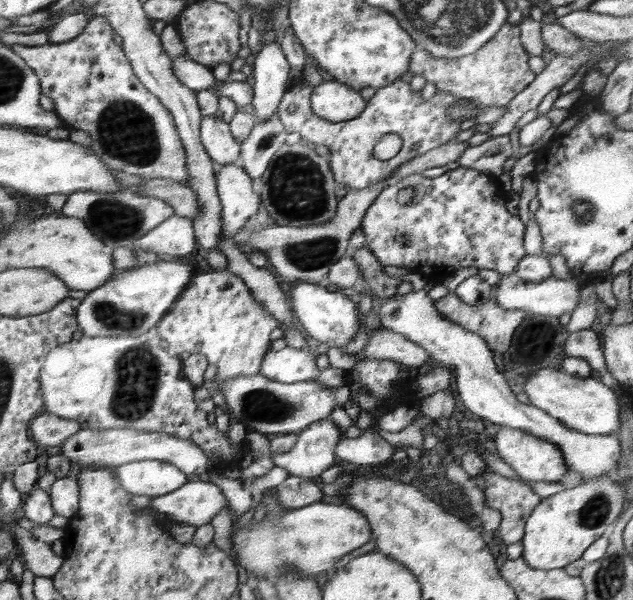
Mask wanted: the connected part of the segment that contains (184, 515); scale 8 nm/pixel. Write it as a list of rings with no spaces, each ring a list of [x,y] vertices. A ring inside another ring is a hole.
[[[190,478],[177,491],[152,498],[149,512],[164,515],[172,521],[201,526],[209,523],[222,509],[229,508],[223,489],[210,480]]]

